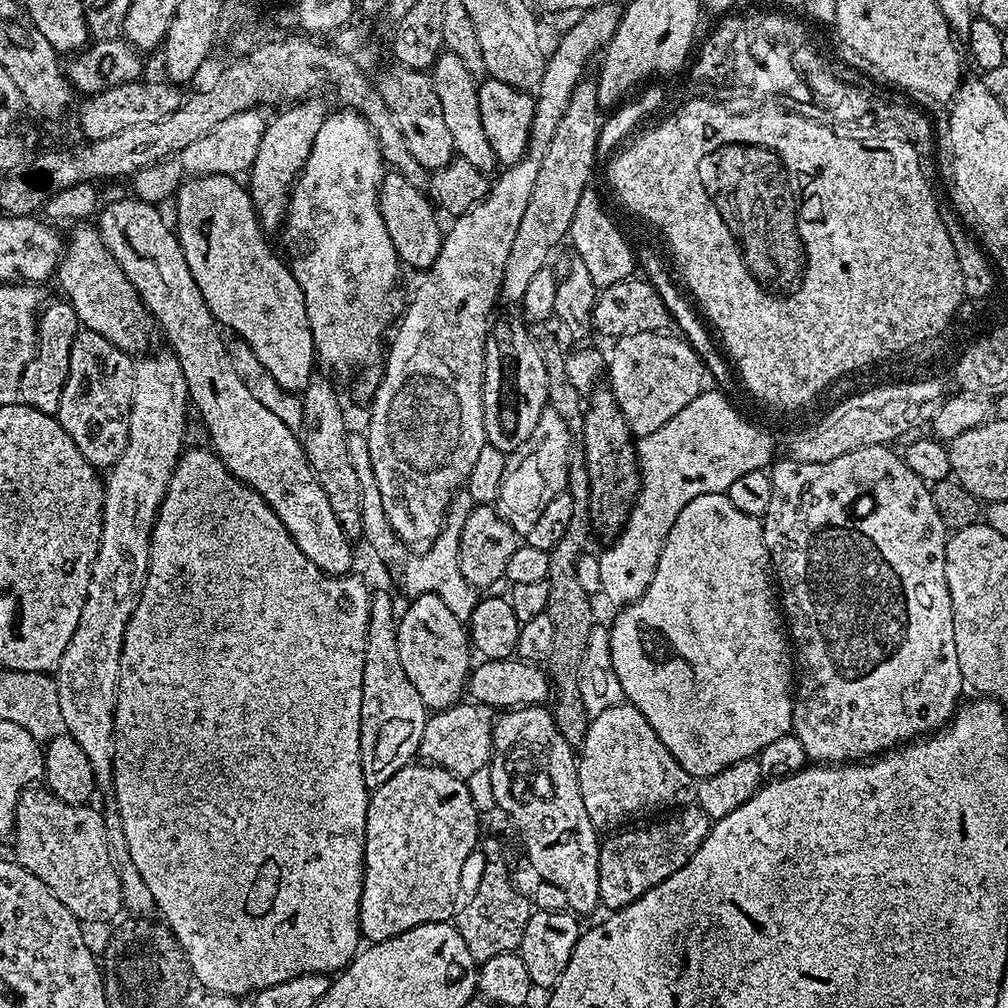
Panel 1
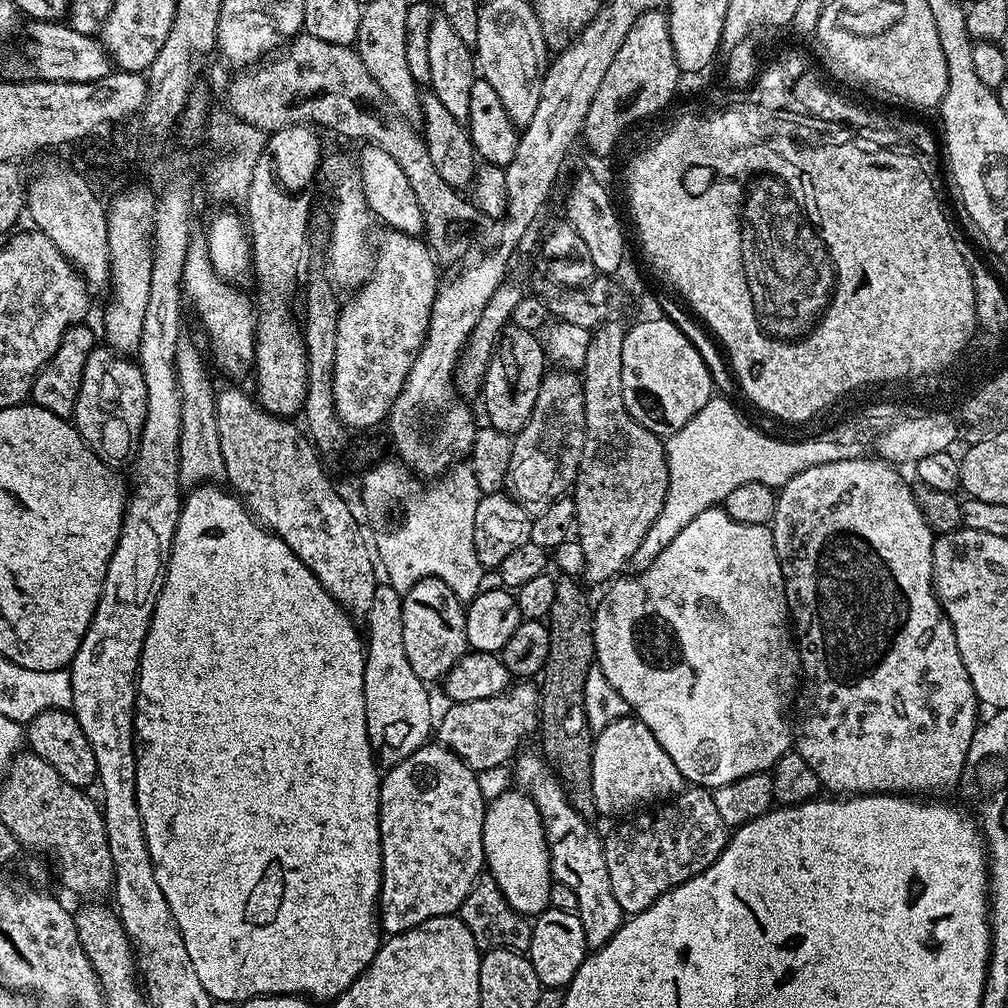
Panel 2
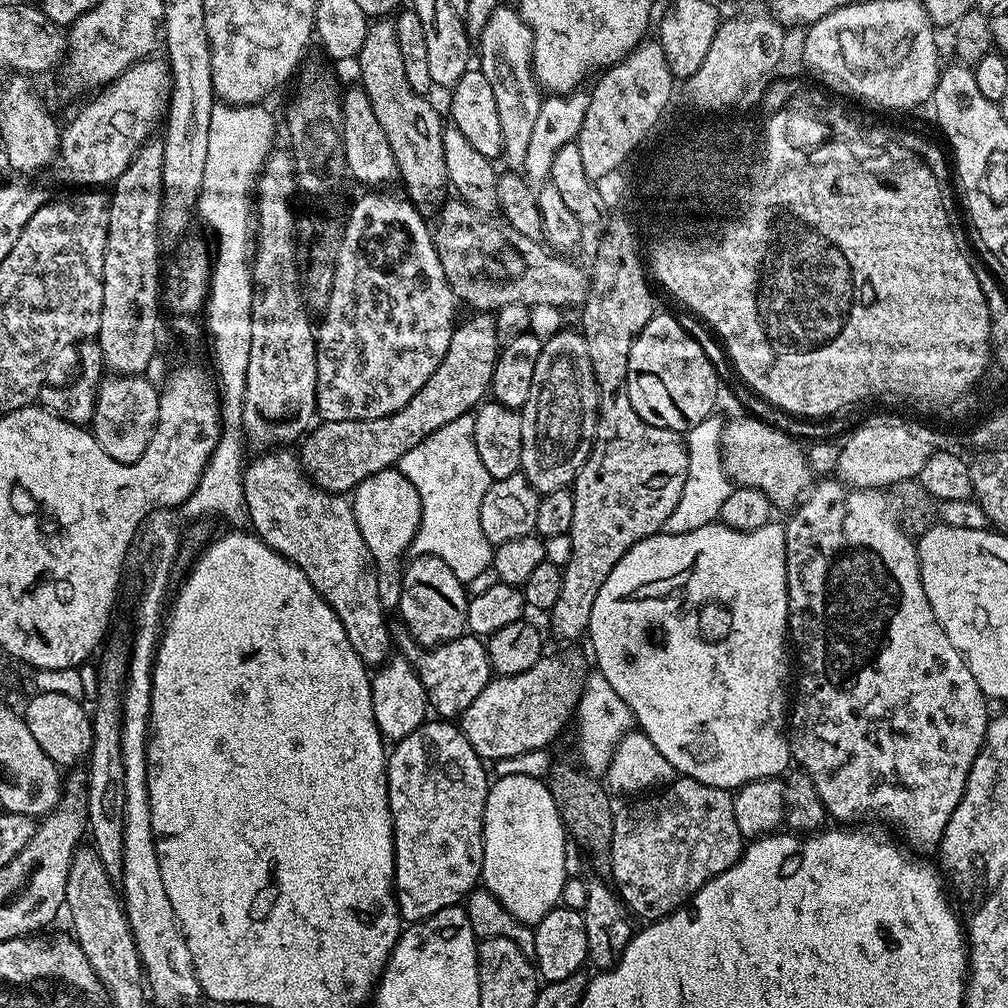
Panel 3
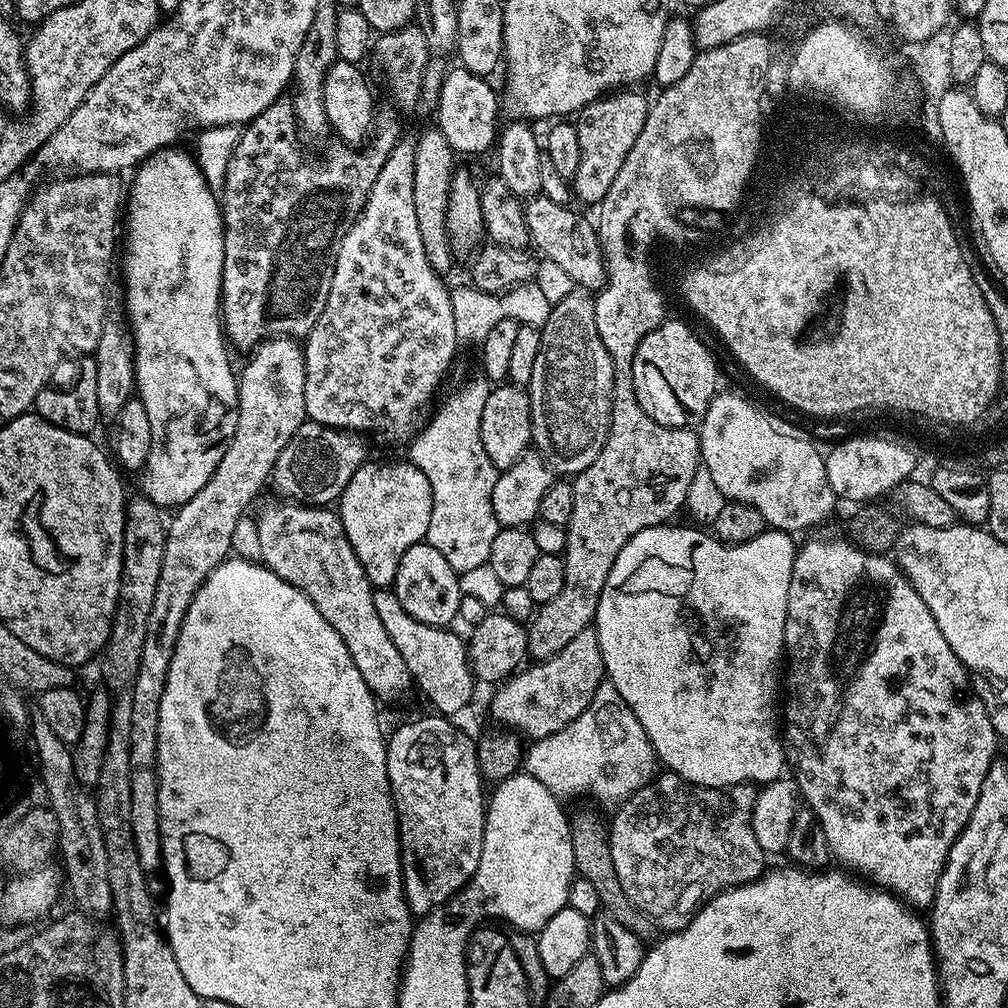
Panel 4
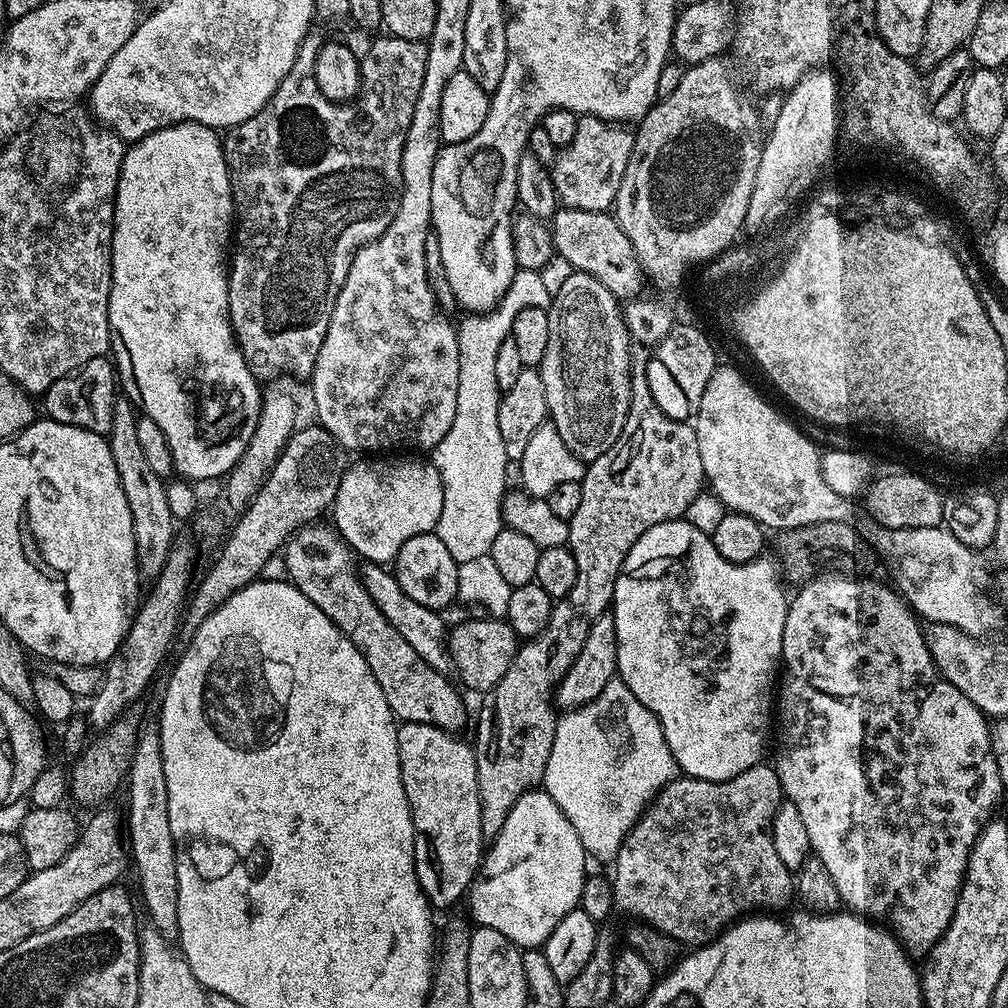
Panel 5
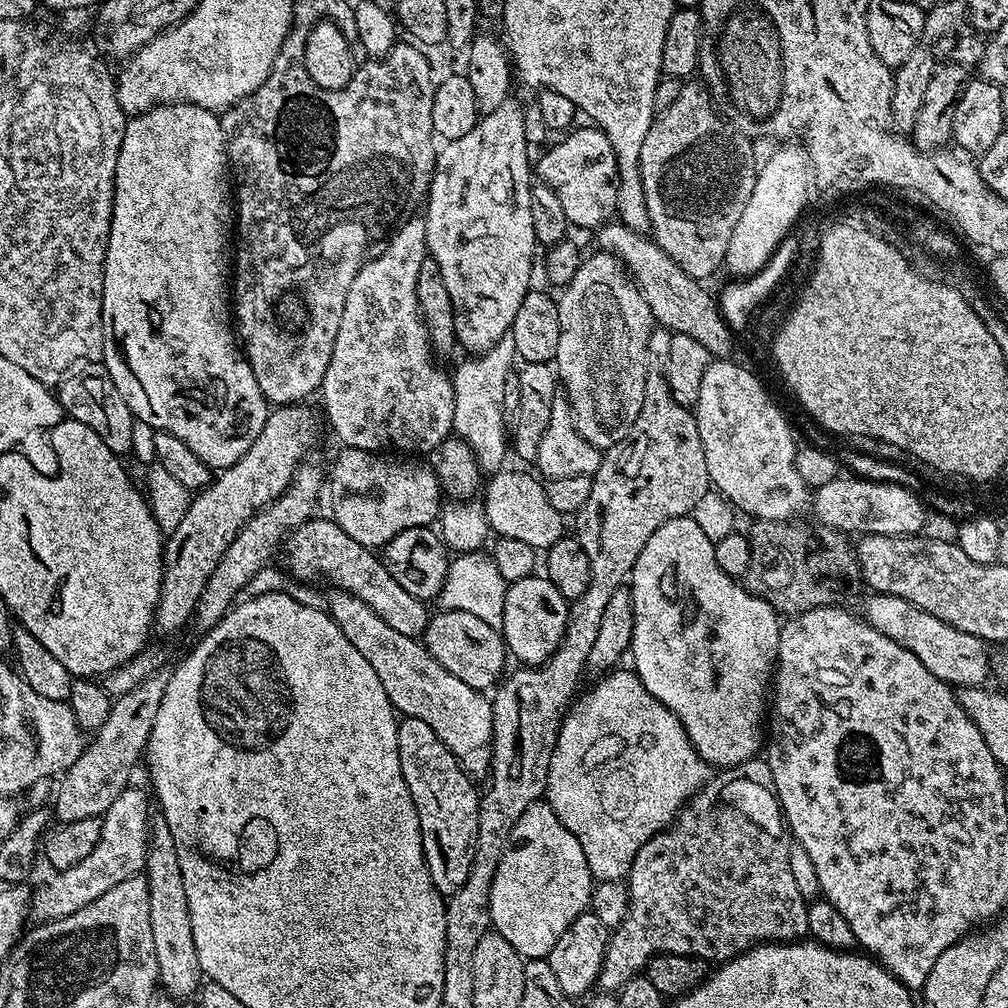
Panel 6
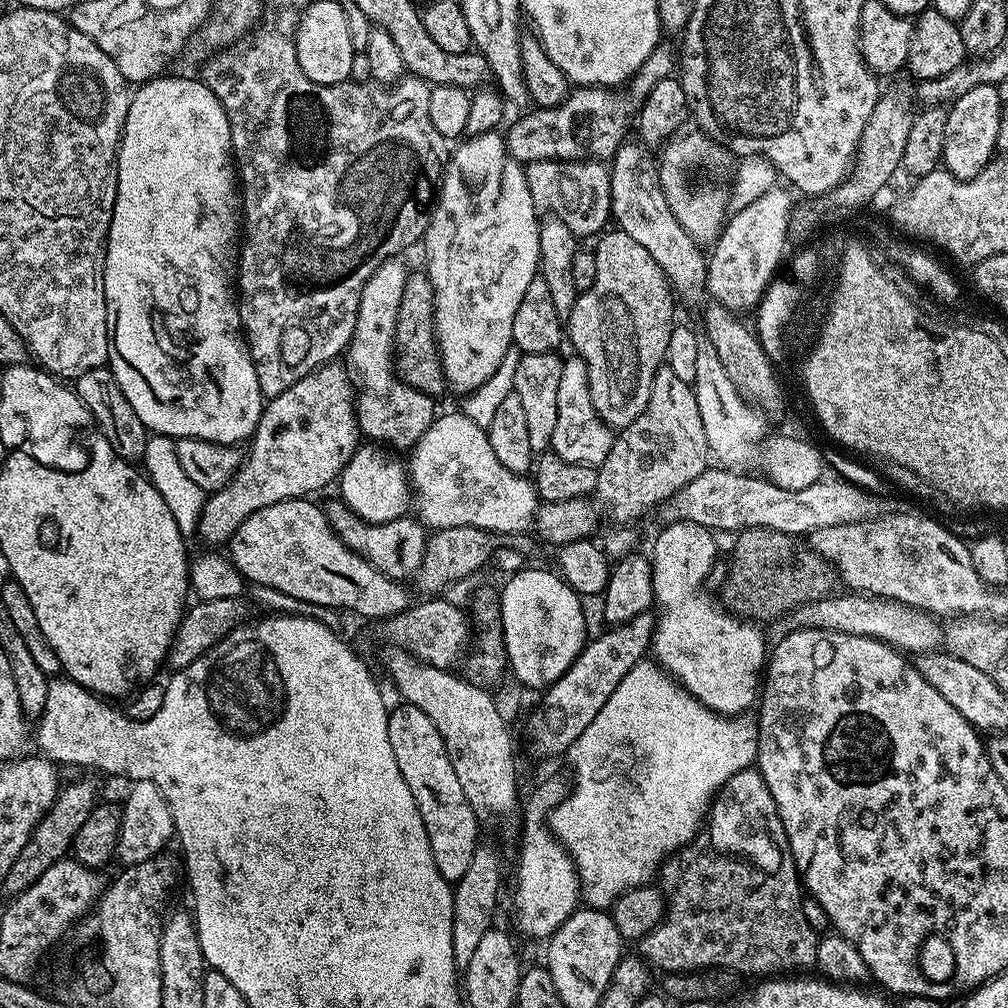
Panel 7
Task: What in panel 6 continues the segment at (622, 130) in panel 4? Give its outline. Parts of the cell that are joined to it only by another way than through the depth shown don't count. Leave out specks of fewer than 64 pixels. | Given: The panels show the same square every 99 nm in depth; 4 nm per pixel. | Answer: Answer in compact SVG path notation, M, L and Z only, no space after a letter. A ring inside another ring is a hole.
M577 127L569 140L554 145L537 164L535 161L534 172L558 194L569 225L596 230L616 216L618 178L622 166L616 161L614 146L610 146L610 138L606 138L603 130L587 127Z

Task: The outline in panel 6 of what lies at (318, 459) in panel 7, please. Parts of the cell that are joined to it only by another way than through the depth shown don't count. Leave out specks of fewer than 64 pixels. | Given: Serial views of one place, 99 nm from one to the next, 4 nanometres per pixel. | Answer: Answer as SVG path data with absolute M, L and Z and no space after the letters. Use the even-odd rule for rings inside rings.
M276 406L269 411L262 434L238 462L227 465L207 488L197 491L186 518L171 529L164 545L164 581L160 587L153 629L172 634L191 621L214 566L248 519L274 502L290 486L308 451L316 444L316 416L308 406Z

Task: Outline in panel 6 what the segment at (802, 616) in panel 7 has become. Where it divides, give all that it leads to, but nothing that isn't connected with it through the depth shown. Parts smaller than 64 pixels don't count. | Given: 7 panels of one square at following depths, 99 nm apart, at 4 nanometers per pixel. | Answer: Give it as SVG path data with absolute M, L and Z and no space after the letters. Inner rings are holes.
M872 594L869 597L864 604L863 619L906 650L910 650L914 658L918 658L918 662L922 662L922 666L930 670L930 674L949 686L974 688L989 683L990 652L988 656L989 645L985 641L942 622L942 618L934 618L934 614L914 606L908 600L883 594Z

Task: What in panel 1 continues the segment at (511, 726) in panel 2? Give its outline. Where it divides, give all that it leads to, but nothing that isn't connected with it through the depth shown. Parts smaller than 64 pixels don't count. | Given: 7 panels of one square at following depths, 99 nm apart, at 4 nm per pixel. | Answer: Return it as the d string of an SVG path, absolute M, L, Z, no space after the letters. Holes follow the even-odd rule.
M457 702L433 711L422 730L418 753L421 761L445 768L461 778L487 768L492 758L493 709L475 702Z

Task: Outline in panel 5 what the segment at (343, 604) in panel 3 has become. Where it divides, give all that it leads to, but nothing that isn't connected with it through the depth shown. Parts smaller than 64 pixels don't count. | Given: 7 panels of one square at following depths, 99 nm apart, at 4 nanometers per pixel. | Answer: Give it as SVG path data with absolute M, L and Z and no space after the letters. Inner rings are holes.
M316 522L305 526L289 536L283 549L284 568L287 579L366 658L366 666L370 666L370 674L382 686L382 694L386 694L386 702L390 706L397 721L409 724L432 724L435 728L460 730L464 724L464 700L456 693L456 688L447 679L445 673L435 672L429 664L418 658L418 653L410 647L410 642L390 626L390 622L374 606L374 598L366 590L358 567L357 557L351 548L344 543L335 527Z

